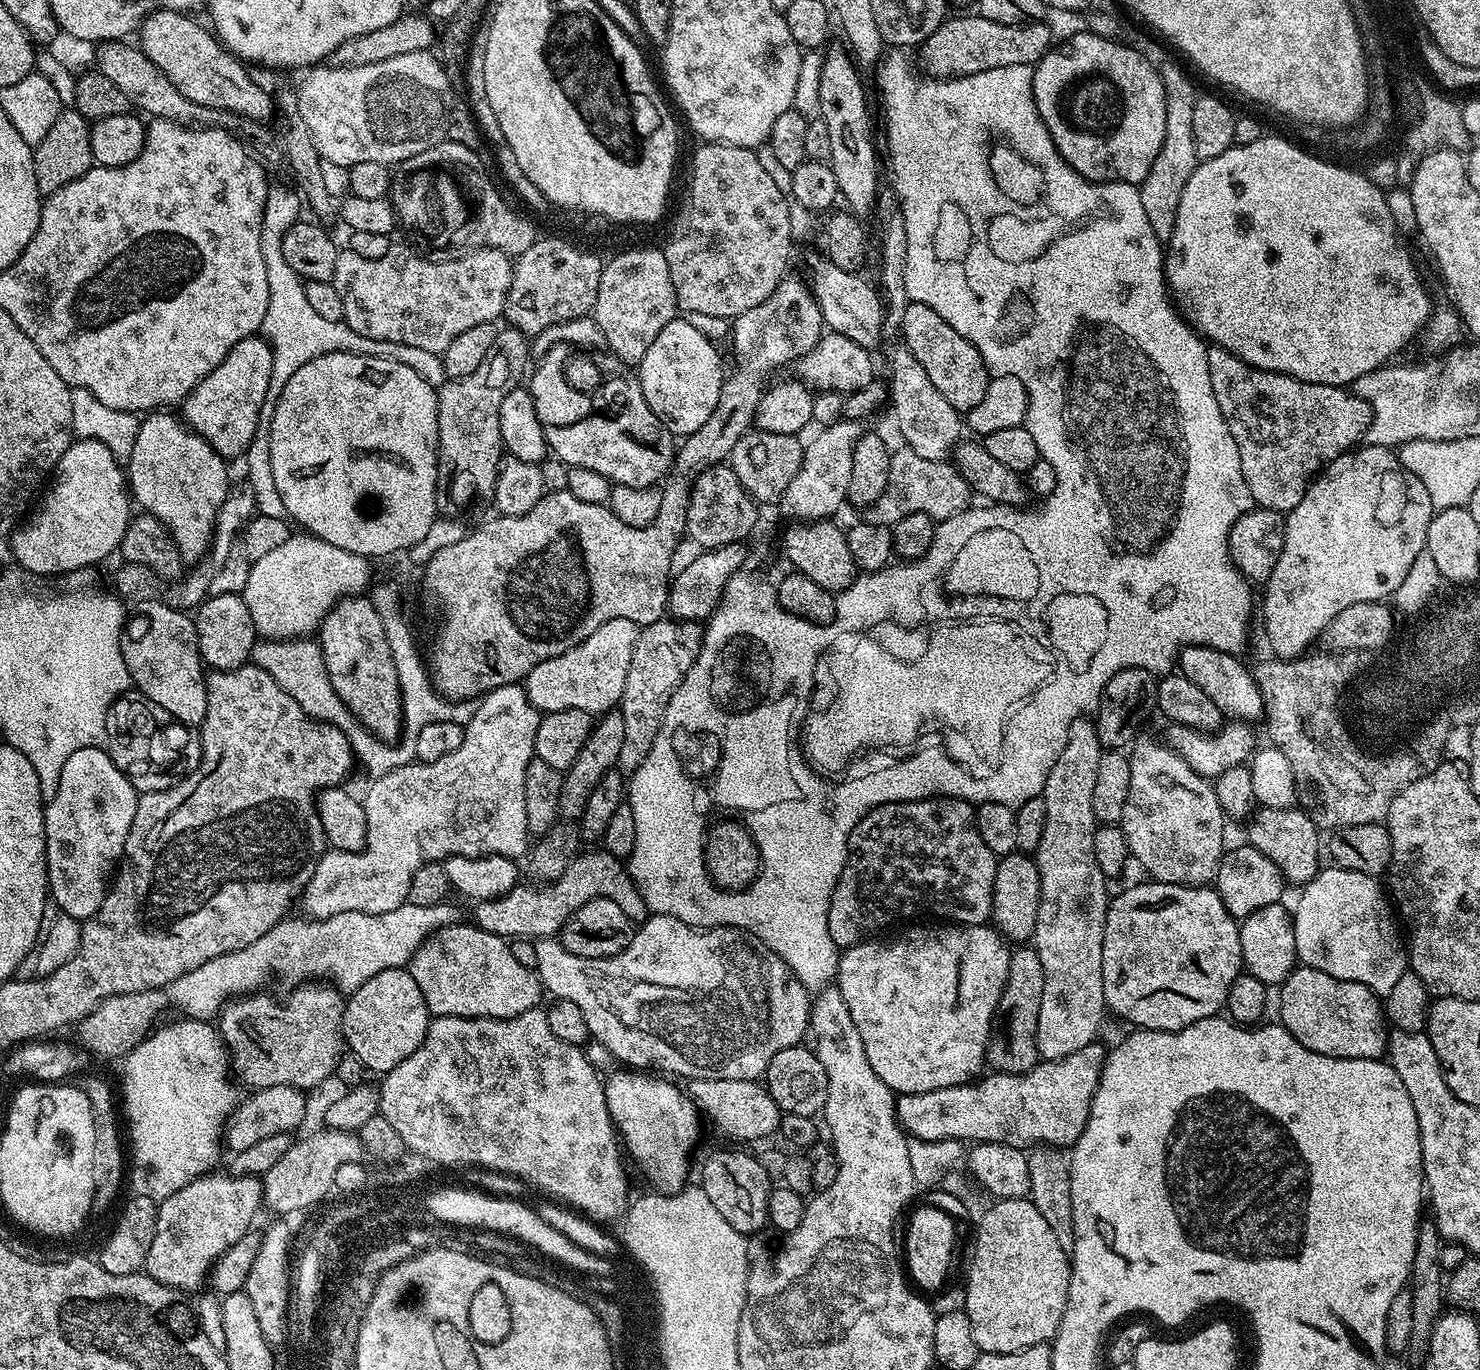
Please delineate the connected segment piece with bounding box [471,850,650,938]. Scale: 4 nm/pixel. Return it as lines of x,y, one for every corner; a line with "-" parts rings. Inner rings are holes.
603,850
597,852
581,851
566,866
560,878
551,884
537,886
532,882
521,882
511,888
505,896
493,900
482,900
475,905
471,919
477,928
495,936
505,938
552,938
567,922
570,914
577,912
586,902
594,898
606,898
615,902
633,922
643,922
650,913
638,886
632,881
625,861
621,857

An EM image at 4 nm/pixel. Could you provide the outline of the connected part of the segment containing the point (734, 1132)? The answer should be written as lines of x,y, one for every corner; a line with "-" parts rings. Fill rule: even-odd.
706,1078
687,1081
686,1091
701,1113
707,1119
709,1116
732,1140
760,1140
779,1129
782,1115
780,1107
763,1083
754,1080

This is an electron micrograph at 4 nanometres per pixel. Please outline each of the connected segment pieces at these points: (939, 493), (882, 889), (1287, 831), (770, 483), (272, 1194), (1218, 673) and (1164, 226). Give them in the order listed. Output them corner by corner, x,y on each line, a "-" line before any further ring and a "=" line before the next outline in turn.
900,446
892,452
890,462
890,482
878,498
866,510
866,519
875,524
889,526
902,522
906,514
926,514
937,522
946,518
954,518
954,514
962,514
973,503
974,493
968,487
966,478
948,460
931,460
914,454
907,446
=
934,796
930,800
908,800
897,804
883,804
870,810
864,824
858,822
848,839
848,857
828,911
830,938
836,947
843,950
853,948
862,940
875,937
879,924
891,925
894,914
904,912
909,918
918,913
918,906
940,898
938,910
929,910
932,918
943,918
958,924
982,924
991,917
994,898
994,874
997,857
982,842
976,825
976,808
960,796
=
1293,806
1290,808
1259,807
1249,819
1247,841
1262,854
1266,854
1278,866
1287,883
1303,886
1319,872
1320,850
1322,838
1320,830
1303,809
=
750,430
738,438
730,457
730,466
734,474
738,474
738,482
742,482
757,505
775,505
782,494
786,494
786,486
790,486
804,461
804,444
800,439
799,435
770,434
759,430
=
321,1127
320,1132
312,1132
309,1136
297,1139
270,1166
270,1170
262,1177
264,1197
262,1204
265,1209
276,1212
272,1214
288,1214
291,1208
312,1208
324,1195
333,1191
332,1176
346,1162
361,1163
365,1159
364,1147
360,1145
359,1135
355,1132
343,1132
333,1128
=
1190,646
1180,654
1178,661
1179,675
1190,678
1194,686
1199,686
1203,692
1210,694
1214,706
1225,717
1245,722
1259,721
1264,715
1262,694
1258,690
1258,682
1252,676
1252,668
1240,661
1239,655
1214,650
1210,646
=
1155,57
1154,63
1166,90
1166,138
1162,138
1162,150
1158,158
1154,158
1154,166
1150,166
1150,174
1146,174
1138,187
1142,207
1146,209
1146,219
1150,222
1150,230
1154,230
1161,242
1167,242
1174,232
1174,218
1178,214
1178,201
1182,198
1182,190
1186,190
1186,182
1190,182
1190,174
1194,174
1198,163
1194,154
1193,125
1194,102
1198,89
1170,57

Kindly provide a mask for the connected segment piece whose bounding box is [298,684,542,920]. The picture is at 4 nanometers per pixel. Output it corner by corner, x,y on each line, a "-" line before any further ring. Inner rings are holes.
520,684
498,686
492,692
484,693
482,699
477,703
474,716
464,726
462,746
458,746
458,750
454,750
454,754
446,754
446,758
438,758
438,762
430,762
429,764
419,762
406,764
398,769
390,770
385,776
373,779
369,783
368,793
362,796
362,803
366,810
366,842
363,850
360,852
325,851
324,855
320,857
318,866
314,866
314,874
299,897
299,907
308,908
307,915
313,920
325,920
334,914
346,914
347,912
386,914
406,903
410,890
410,878
414,874
414,870
418,870
418,866
443,862
449,860
451,856
523,857
530,848
530,837
526,826
526,790
524,789
526,786
526,766
534,756
541,715
542,713
530,702
527,692

